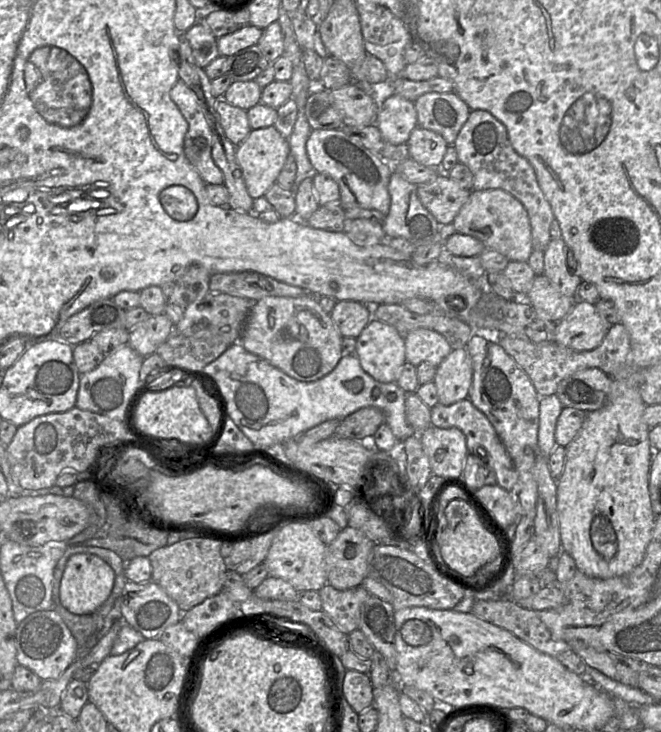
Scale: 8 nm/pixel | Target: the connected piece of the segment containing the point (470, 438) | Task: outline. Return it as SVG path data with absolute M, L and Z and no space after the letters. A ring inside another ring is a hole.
M469 398L449 406L439 403L431 408L431 425L439 428L455 427L460 429L466 436L468 453L480 456L494 469L499 486L507 491L513 490L518 481L518 472L515 465L492 423L483 412L475 407Z

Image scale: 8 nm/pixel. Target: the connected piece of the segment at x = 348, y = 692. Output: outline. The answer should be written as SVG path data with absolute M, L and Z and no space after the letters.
M347 670L341 689L349 705L358 714L373 705L373 686L368 673Z

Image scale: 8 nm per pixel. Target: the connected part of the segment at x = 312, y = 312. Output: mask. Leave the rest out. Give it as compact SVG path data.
M267 296L251 303L251 310L244 323L240 343L250 353L268 361L288 376L303 382L317 381L334 370L342 358L342 336L338 332L331 315L317 302L317 297L297 298Z

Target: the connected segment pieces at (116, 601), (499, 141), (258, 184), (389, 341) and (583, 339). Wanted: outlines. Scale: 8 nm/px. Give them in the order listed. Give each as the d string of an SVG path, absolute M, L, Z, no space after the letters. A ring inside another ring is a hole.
M75 545L67 548L63 556L58 561L55 569L54 569L54 578L53 578L53 609L60 615L66 626L69 628L70 632L74 636L77 641L77 644L80 649L80 654L87 654L91 651L97 643L101 640L103 636L107 634L112 625L118 621L122 620L121 613L121 605L122 605L122 595L123 589L127 582L127 578L125 576L125 562L113 551L108 549L103 549L99 547L92 546L84 546L84 545ZM80 553L88 553L93 554L101 559L103 559L106 563L108 563L113 571L116 574L114 587L109 598L105 601L105 603L93 614L85 614L85 615L75 615L69 612L60 601L60 585L62 581L62 577L69 559L75 555Z
M471 110L453 146L457 152L458 162L467 166L474 175L473 190L501 189L510 193L523 204L527 210L531 226L532 247L534 250L543 251L544 253L551 240L549 229L554 219L551 205L544 197L532 165L512 147L505 126L488 111Z
M274 125L251 130L248 137L236 147L236 158L241 167L247 191L253 199L264 196L276 183L289 153L288 139L283 137Z
M371 319L356 338L354 355L364 371L382 383L396 382L407 362L404 337L378 319Z
M578 299L571 311L557 323L555 342L575 351L590 351L602 343L610 326L597 312L595 305Z

